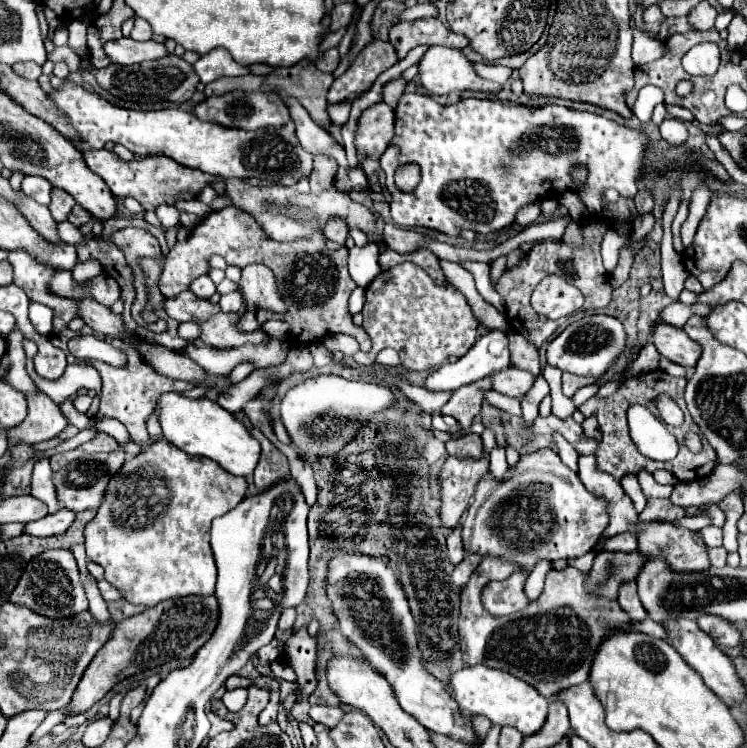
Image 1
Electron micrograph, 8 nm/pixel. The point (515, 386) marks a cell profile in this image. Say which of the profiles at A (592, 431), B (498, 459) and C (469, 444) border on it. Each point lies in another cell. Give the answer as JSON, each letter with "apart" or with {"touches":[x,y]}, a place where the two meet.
{"A":"apart","B":"apart","C":"apart"}

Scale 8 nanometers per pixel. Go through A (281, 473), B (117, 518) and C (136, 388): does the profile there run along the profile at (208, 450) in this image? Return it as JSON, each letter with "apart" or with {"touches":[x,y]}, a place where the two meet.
{"A":{"touches":[260,447]},"B":{"touches":[202,456]},"C":{"touches":[161,396]}}

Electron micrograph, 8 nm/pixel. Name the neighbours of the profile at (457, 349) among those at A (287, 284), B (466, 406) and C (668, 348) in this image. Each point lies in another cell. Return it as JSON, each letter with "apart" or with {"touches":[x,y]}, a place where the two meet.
{"A":{"touches":[369,339]},"B":"apart","C":"apart"}

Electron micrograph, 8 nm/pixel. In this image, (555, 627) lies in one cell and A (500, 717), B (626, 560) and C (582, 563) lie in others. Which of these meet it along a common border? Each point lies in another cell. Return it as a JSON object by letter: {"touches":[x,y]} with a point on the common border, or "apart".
{"A":{"touches":[514,676]},"B":{"touches":[595,594]},"C":{"touches":[577,569]}}

